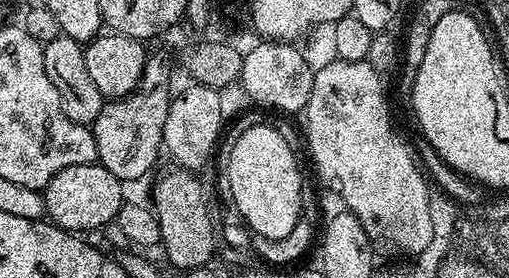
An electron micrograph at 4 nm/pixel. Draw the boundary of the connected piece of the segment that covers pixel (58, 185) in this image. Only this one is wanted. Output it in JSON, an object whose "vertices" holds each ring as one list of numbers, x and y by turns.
{"vertices":[[80,165,79,167,67,167,51,179,43,190,45,198,45,217,60,229,67,229,70,233,84,234,91,228,105,229,117,217,121,209,121,200,124,199,123,182,111,171,107,171,100,165]]}

